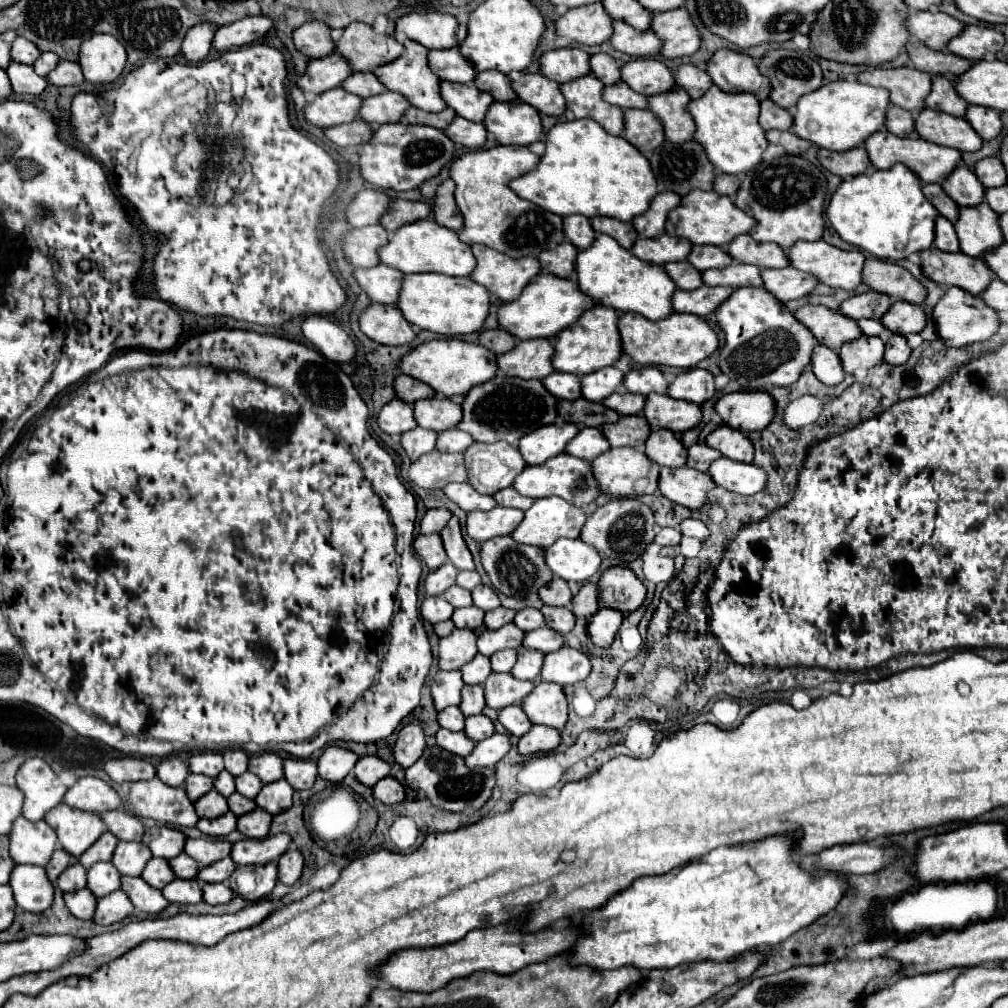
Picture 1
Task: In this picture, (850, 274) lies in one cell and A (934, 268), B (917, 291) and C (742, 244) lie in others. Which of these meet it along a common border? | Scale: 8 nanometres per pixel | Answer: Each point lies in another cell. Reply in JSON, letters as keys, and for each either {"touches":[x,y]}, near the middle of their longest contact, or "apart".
{"A":"apart","B":{"touches":[863,268]},"C":{"touches":[788,257]}}

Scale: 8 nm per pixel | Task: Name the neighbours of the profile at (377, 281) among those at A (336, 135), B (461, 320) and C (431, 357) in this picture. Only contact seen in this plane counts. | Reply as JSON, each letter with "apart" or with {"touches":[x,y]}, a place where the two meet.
{"A":"apart","B":{"touches":[400,289]},"C":"apart"}

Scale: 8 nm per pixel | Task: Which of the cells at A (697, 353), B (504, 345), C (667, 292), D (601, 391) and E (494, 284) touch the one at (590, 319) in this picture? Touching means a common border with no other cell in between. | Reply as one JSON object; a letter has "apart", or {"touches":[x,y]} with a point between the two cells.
{"A":{"touches":[619,336]},"B":"apart","C":{"touches":[607,305]},"D":{"touches":[596,369]},"E":"apart"}

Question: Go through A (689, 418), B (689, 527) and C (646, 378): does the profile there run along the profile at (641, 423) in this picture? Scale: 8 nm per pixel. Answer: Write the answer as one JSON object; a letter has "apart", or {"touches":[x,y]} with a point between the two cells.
{"A":{"touches":[647,421]},"B":"apart","C":"apart"}

